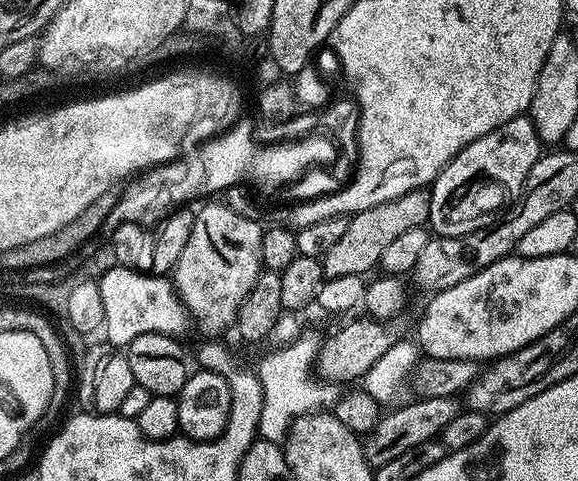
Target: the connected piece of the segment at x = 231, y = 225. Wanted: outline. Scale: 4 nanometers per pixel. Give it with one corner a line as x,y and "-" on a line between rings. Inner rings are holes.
225,203
198,206
193,235
189,235
189,243
173,270
173,284
188,310
199,316
205,328
223,329
234,322
245,295
249,295
263,269
263,230
260,222
237,215

